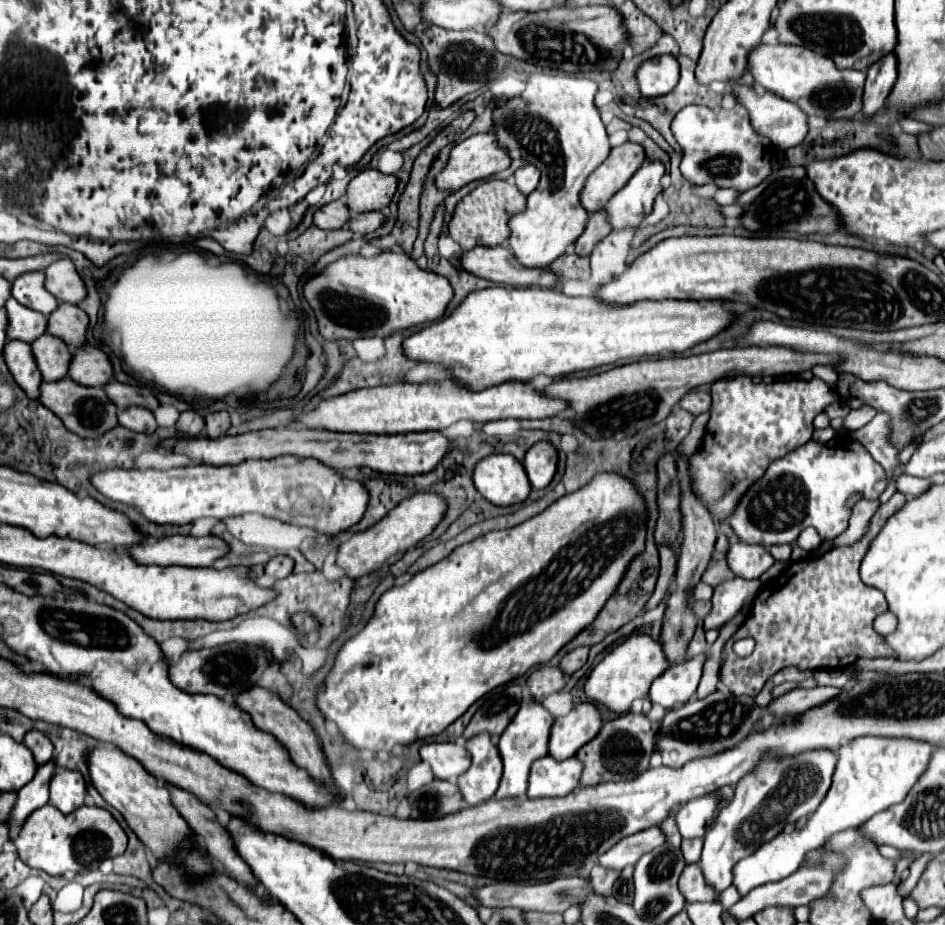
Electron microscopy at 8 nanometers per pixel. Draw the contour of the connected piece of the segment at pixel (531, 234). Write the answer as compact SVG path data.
M531 72L525 82L523 94L509 98L507 102L501 102L493 110L493 124L497 142L505 150L525 150L525 158L529 162L535 162L535 166L543 172L543 182L539 182L539 188L535 188L527 196L527 206L523 212L517 212L509 218L509 250L517 258L517 262L525 268L545 268L553 260L557 260L569 244L573 244L587 222L587 212L583 206L579 206L579 192L587 180L587 176L607 158L611 146L607 142L605 124L601 122L599 110L593 102L597 92L597 82L581 76L553 76L553 74L541 74Z

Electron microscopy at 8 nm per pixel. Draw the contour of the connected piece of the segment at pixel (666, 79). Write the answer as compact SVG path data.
M661 54L639 64L635 70L639 92L647 98L669 94L679 82L679 62L671 54Z

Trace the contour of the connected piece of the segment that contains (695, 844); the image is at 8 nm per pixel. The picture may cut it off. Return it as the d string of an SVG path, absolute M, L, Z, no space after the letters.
M695 838L695 840L683 842L683 844L681 844L681 850L683 850L685 862L687 862L687 864L699 862L699 856L701 856L701 848L703 848L703 838Z

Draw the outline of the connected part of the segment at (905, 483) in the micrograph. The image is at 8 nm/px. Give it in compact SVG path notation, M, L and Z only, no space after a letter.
M901 474L899 478L897 478L897 492L901 492L901 494L919 494L921 490L925 490L925 486L929 486L929 480L925 480L925 478L915 478L915 476L909 476L909 474Z

